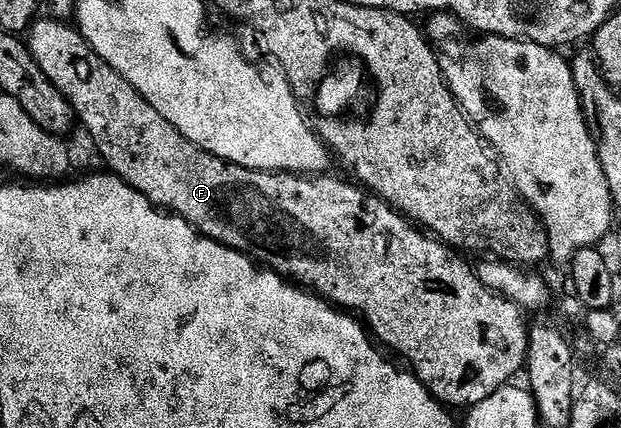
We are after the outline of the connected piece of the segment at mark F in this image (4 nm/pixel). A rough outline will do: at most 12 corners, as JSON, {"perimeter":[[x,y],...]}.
{"perimeter":[[62,20],[36,64],[152,205],[360,316],[447,408],[523,373],[521,306],[331,176],[172,128]]}

